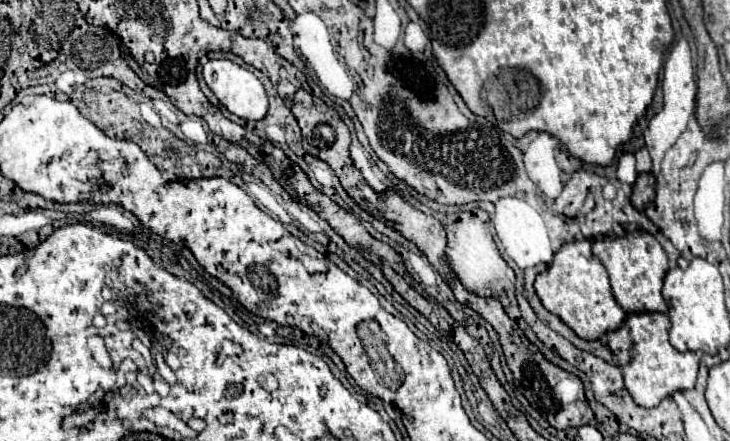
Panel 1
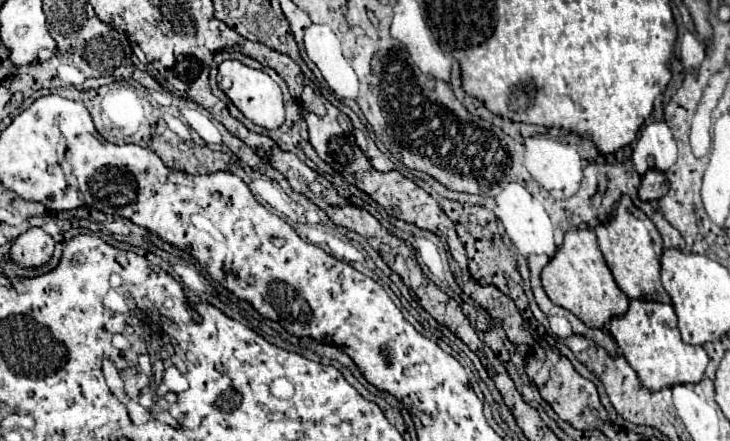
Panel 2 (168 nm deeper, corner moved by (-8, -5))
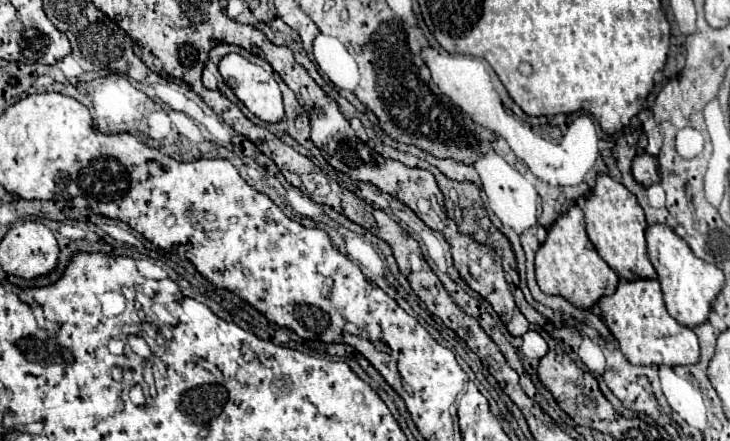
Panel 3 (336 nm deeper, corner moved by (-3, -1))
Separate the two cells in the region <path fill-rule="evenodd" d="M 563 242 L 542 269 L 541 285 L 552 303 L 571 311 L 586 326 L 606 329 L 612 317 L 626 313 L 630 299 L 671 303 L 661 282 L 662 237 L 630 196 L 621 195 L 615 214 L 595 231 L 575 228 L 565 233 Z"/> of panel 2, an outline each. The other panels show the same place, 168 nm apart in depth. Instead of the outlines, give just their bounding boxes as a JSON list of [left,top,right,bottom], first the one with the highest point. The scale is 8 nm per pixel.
[[595,195,671,303],[541,226,629,329]]

